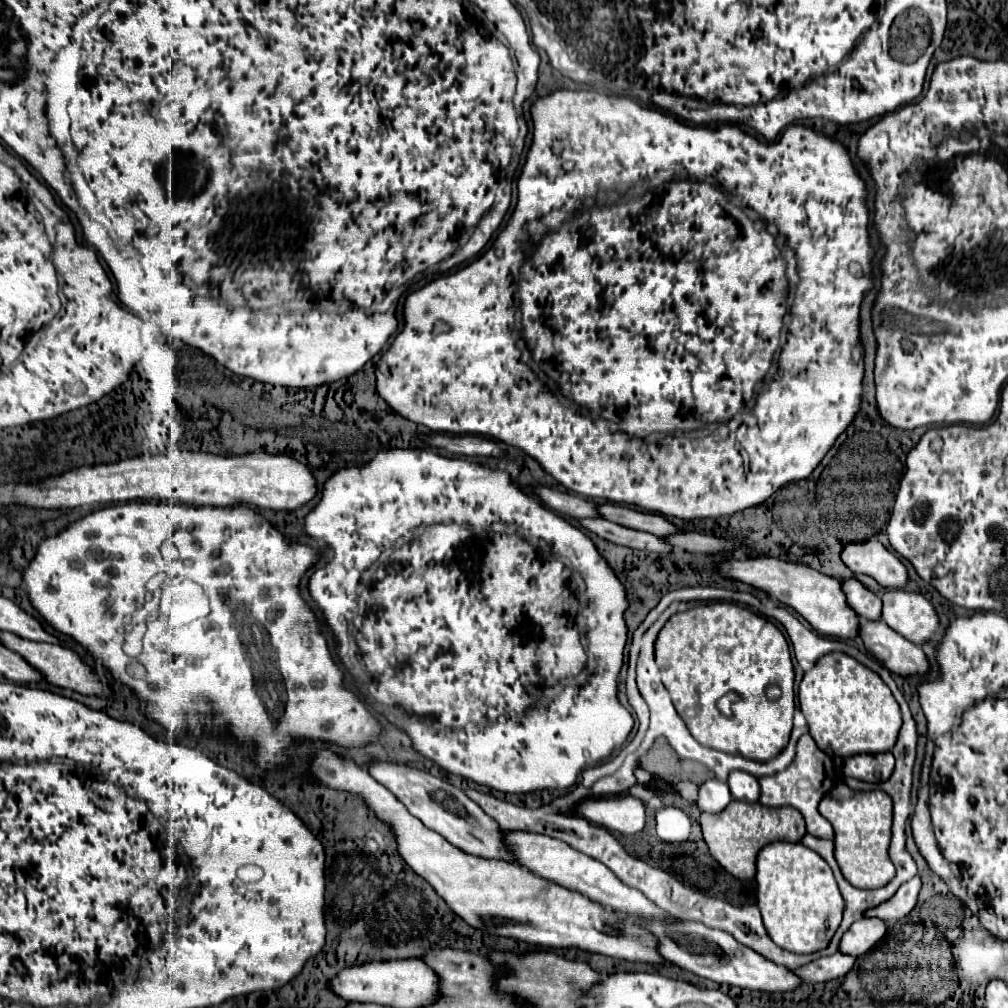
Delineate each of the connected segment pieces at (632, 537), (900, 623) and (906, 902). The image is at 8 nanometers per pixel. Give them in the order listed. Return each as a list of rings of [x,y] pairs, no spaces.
[[[583,518],[583,520],[579,520],[579,524],[585,530],[589,530],[589,532],[593,532],[613,544],[619,544],[619,546],[637,548],[637,550],[651,550],[651,552],[671,552],[673,550],[673,548],[667,548],[663,544],[663,540],[659,540],[659,536],[631,530],[631,528],[619,526],[615,522],[603,520],[603,518]]]
[[[887,590],[881,596],[883,600],[883,622],[905,636],[913,644],[923,644],[929,640],[937,626],[939,618],[931,602],[921,594],[905,590]]]
[[[915,876],[915,880],[909,880],[907,884],[903,884],[895,896],[891,896],[889,900],[881,902],[875,908],[869,908],[867,912],[863,912],[865,918],[879,918],[883,922],[895,922],[905,918],[917,904],[917,894],[921,888],[921,878]]]

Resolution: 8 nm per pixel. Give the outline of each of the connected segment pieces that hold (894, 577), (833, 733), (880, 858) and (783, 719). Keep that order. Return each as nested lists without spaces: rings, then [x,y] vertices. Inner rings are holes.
[[[877,540],[847,544],[841,552],[841,560],[855,574],[867,574],[883,588],[903,588],[907,584],[907,570],[901,560]]]
[[[843,652],[825,654],[805,672],[799,684],[799,708],[819,748],[841,758],[891,750],[901,728],[901,710],[887,684],[873,670]]]
[[[837,784],[819,802],[819,812],[831,822],[835,836],[835,860],[841,874],[855,888],[881,888],[895,876],[895,866],[889,860],[887,848],[891,840],[893,804],[883,790],[851,790],[847,784]]]
[[[711,601],[698,604],[685,612],[673,614],[667,620],[655,642],[655,660],[679,716],[699,744],[725,753],[739,754],[743,758],[751,758],[751,750],[745,748],[753,748],[753,760],[759,762],[771,760],[779,754],[779,748],[787,744],[795,713],[795,671],[785,636],[767,618],[737,603]],[[769,684],[777,684],[783,690],[781,700],[769,702],[765,698],[765,688]],[[729,692],[737,692],[739,700],[731,708],[733,714],[723,716],[717,708],[717,700],[723,700],[723,696]]]

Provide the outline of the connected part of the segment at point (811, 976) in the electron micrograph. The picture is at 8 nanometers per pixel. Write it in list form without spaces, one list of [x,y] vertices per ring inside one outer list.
[[[837,952],[833,956],[813,960],[805,966],[793,970],[793,974],[797,978],[801,978],[803,982],[827,982],[833,978],[845,976],[847,968],[851,968],[851,964],[855,964],[853,956],[843,956],[841,952]]]

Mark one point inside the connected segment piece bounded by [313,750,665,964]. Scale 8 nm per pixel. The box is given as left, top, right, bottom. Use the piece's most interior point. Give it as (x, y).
(502, 899)

